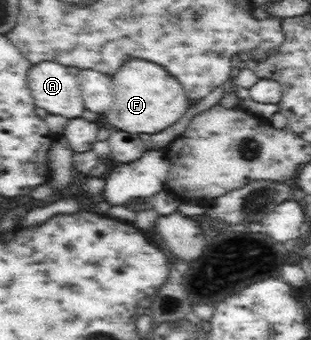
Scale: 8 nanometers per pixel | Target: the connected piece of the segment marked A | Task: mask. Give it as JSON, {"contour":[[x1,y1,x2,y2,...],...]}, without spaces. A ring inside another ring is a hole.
{"contour":[[56,62,36,63,29,69,28,82,36,107,68,119,82,115,85,103,72,68]]}

